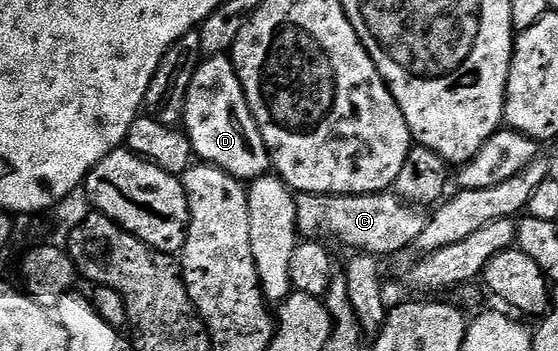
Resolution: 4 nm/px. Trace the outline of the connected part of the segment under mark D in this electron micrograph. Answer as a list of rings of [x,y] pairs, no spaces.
[[[214,54],[205,57],[197,66],[186,96],[182,126],[192,145],[193,155],[201,163],[222,168],[241,180],[255,180],[269,173],[268,149],[250,112],[250,104],[231,57]]]

